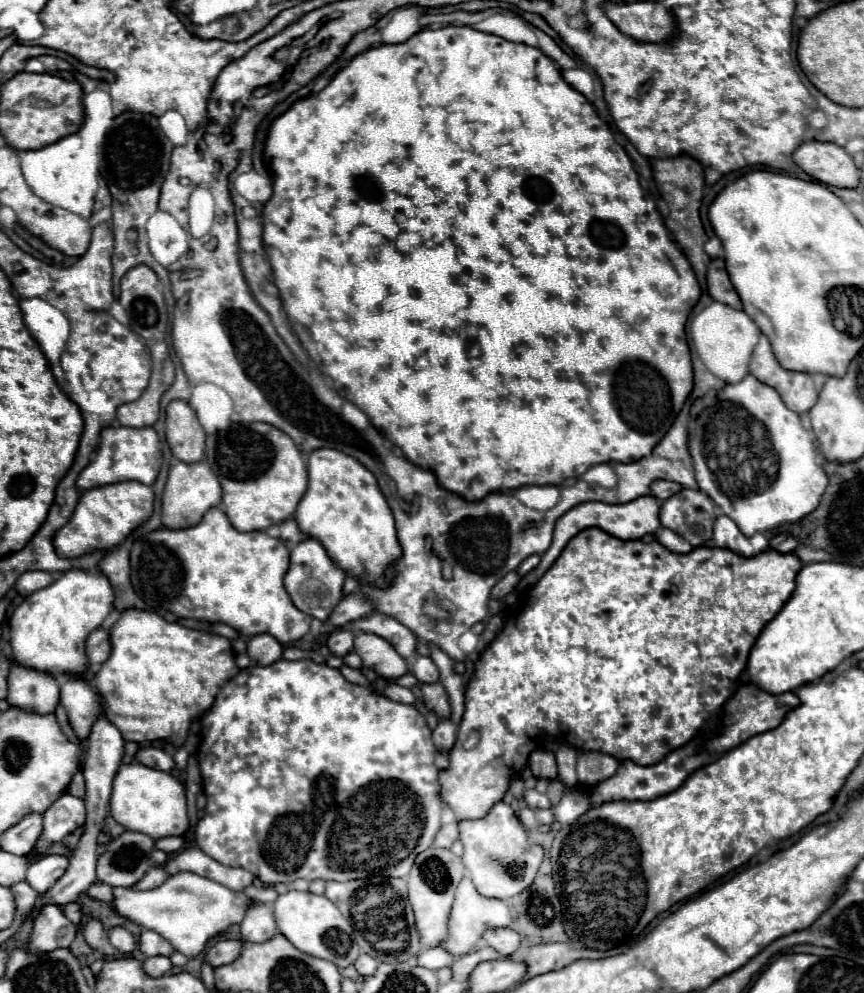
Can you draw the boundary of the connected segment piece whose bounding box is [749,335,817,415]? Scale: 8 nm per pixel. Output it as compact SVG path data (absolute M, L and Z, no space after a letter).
M761 335L753 351L749 373L761 383L773 387L781 395L783 403L799 415L807 413L813 407L813 403L817 403L817 391L813 387L813 377L809 373L797 373L797 371L783 369L777 363L765 335Z

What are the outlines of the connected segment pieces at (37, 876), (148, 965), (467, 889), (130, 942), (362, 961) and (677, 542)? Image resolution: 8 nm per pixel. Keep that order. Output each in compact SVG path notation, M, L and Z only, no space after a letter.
M63 855L43 857L41 861L29 865L25 881L41 895L49 887L53 887L53 883L67 871L67 865L69 865L69 859Z
M147 957L147 959L143 961L143 971L145 971L147 975L153 975L153 977L161 977L161 975L169 973L171 967L173 967L173 965L171 965L169 957Z
M463 879L461 885L457 887L457 893L455 893L455 901L453 901L453 907L451 907L451 913L449 913L449 935L441 941L441 949L445 949L447 953L451 953L453 957L463 957L467 953L473 951L473 947L479 943L481 935L487 931L487 929L499 929L499 927L509 927L513 921L511 917L511 911L509 907L505 905L505 901L499 901L499 899L487 899L487 897L481 897L473 883L469 879Z
M113 927L109 933L111 933L111 943L113 943L113 947L115 947L117 951L121 951L121 953L131 953L131 951L135 949L135 939L133 939L133 935L131 935L127 929L123 929L123 927Z
M361 955L361 957L355 961L355 969L359 971L361 977L373 975L373 971L377 971L377 961L375 961L371 955Z
M663 529L663 533L657 537L657 541L661 545L665 545L673 553L689 553L689 551L693 551L693 547L691 547L689 541L681 539L681 535L677 535L677 533L669 531L669 529Z

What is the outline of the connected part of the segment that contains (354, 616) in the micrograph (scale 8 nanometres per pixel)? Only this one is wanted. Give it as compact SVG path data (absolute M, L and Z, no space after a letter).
M347 595L337 603L337 607L333 609L333 615L329 615L327 623L331 627L339 629L351 621L357 621L357 619L369 615L369 613L371 613L371 603L367 599L363 599L359 595Z

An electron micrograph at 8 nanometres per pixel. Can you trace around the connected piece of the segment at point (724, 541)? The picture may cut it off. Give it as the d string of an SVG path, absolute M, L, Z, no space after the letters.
M727 515L717 517L715 529L713 529L713 541L717 547L729 549L741 557L753 557L755 555L749 539L739 531L739 527Z

